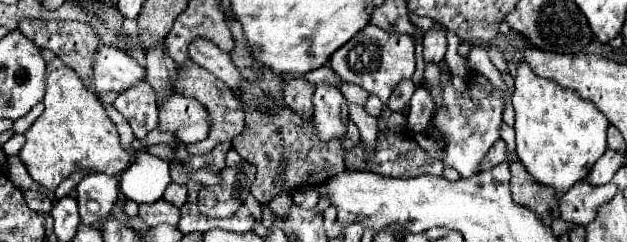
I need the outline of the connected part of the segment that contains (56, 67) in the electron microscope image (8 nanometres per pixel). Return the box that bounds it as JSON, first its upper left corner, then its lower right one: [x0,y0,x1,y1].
[19,57,131,191]

